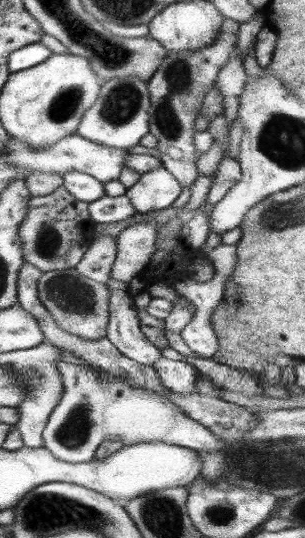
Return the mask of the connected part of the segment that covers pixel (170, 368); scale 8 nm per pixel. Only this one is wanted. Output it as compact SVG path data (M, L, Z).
M161 356L157 362L153 362L153 367L159 374L159 380L163 382L165 388L177 394L189 394L195 392L199 372L183 361L175 361Z

